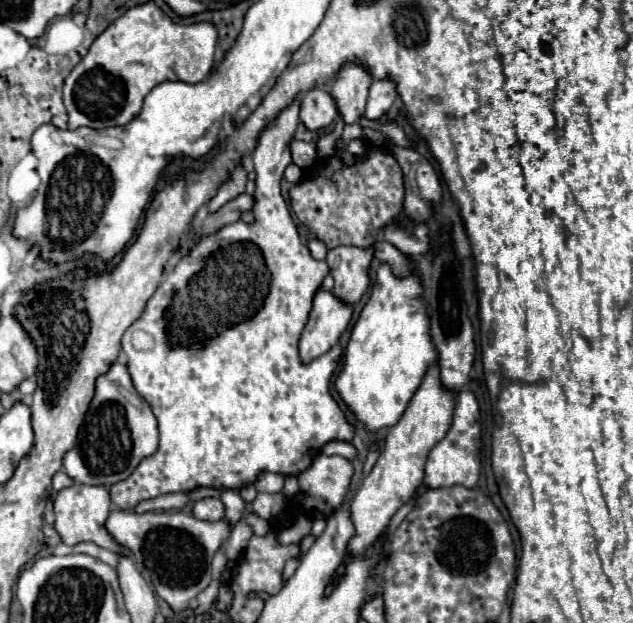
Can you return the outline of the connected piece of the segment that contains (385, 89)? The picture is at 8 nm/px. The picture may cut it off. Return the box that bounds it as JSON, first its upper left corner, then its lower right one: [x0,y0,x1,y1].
[365,79,397,119]

